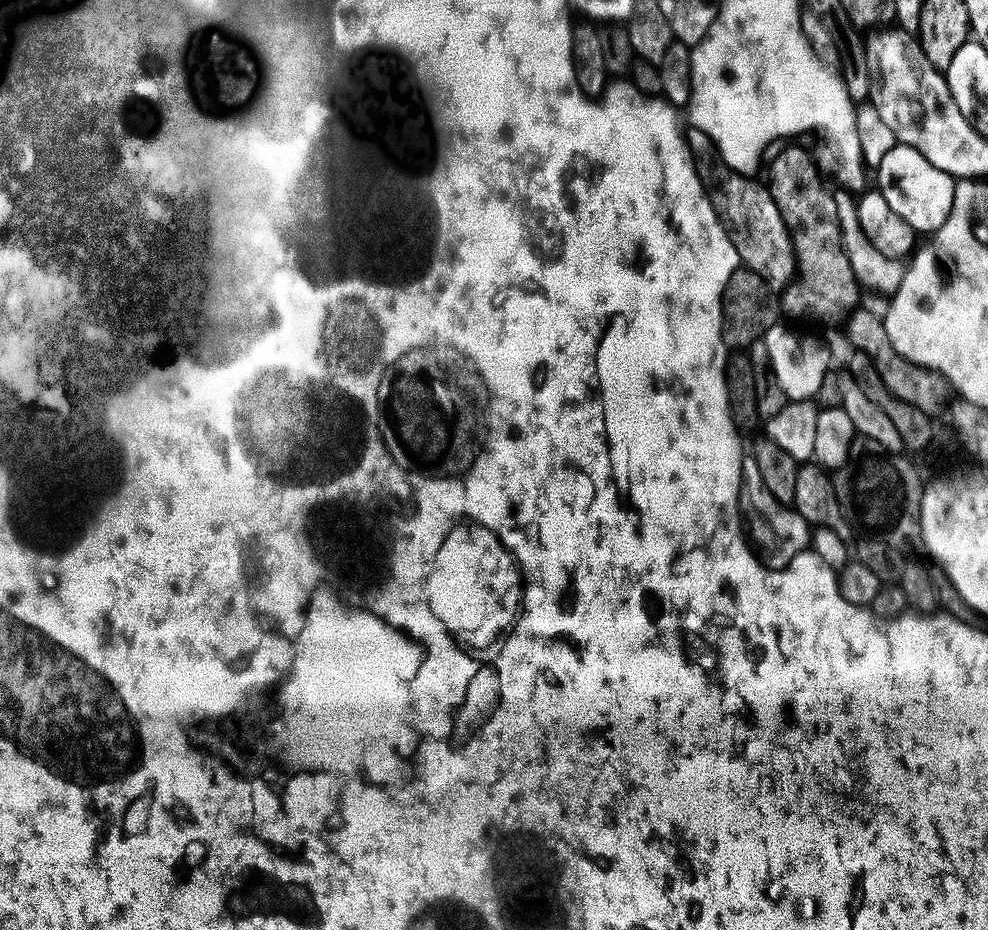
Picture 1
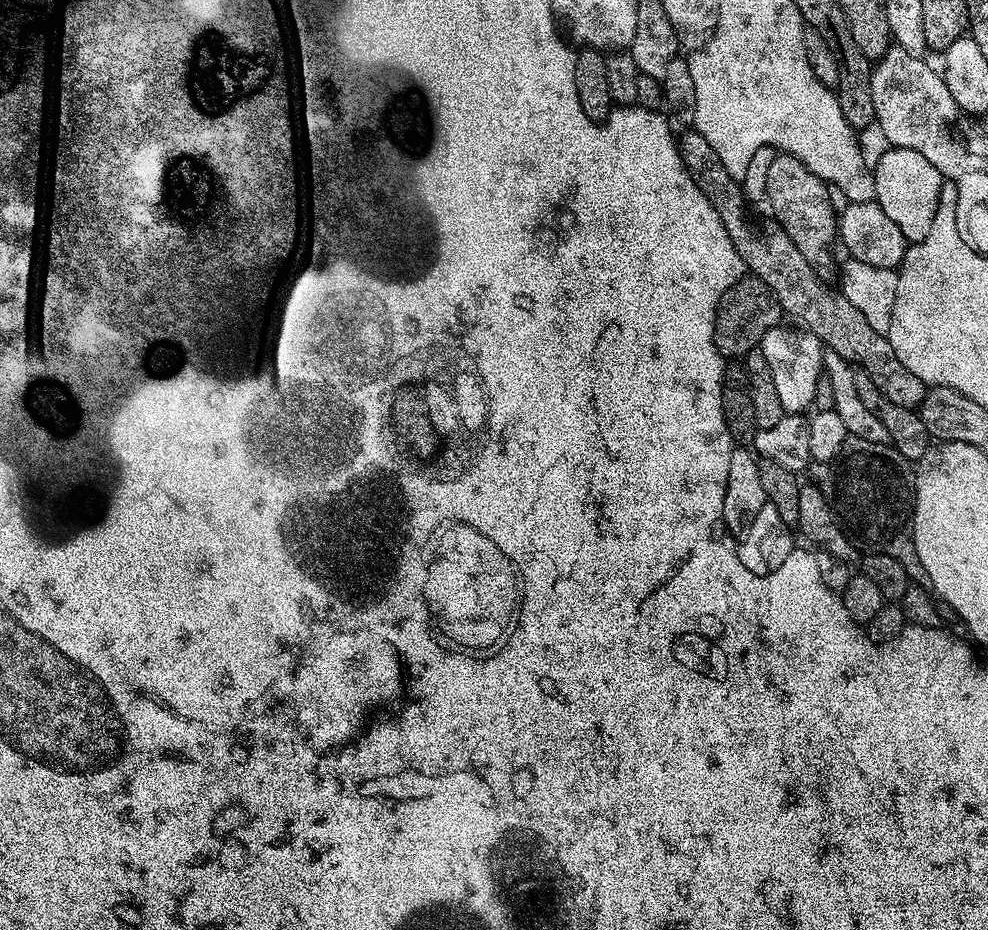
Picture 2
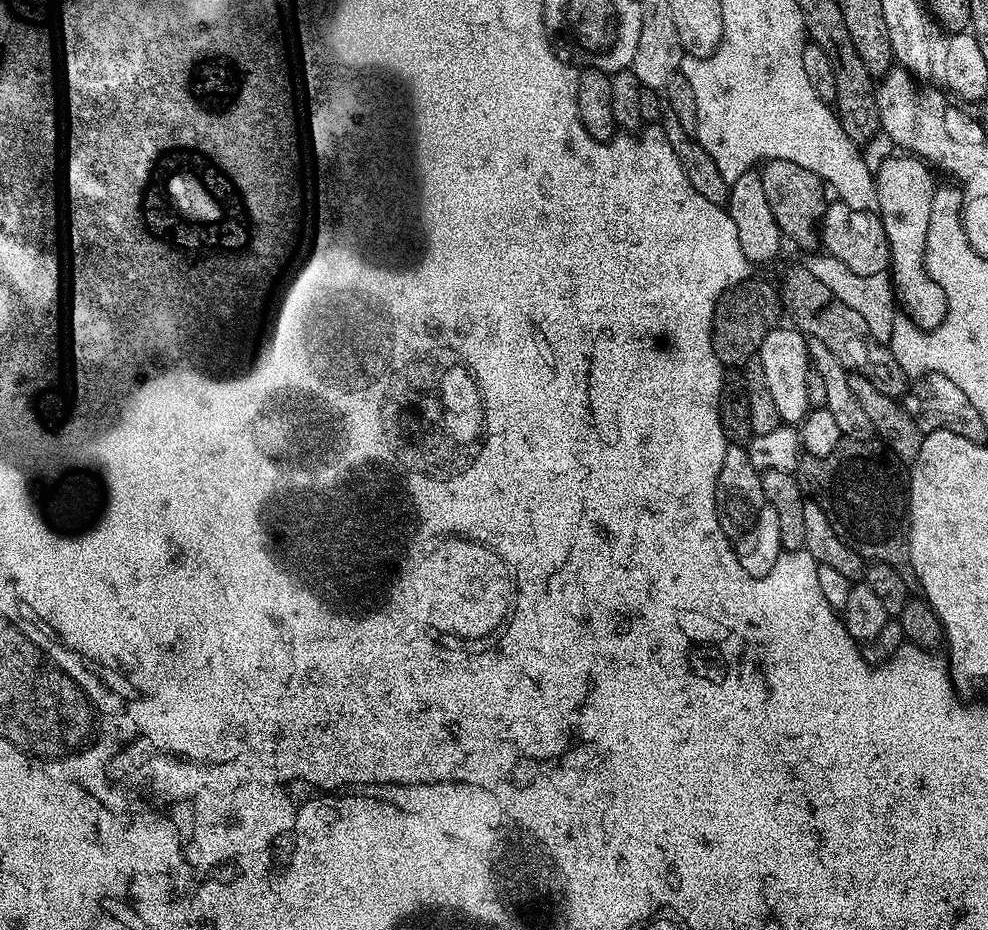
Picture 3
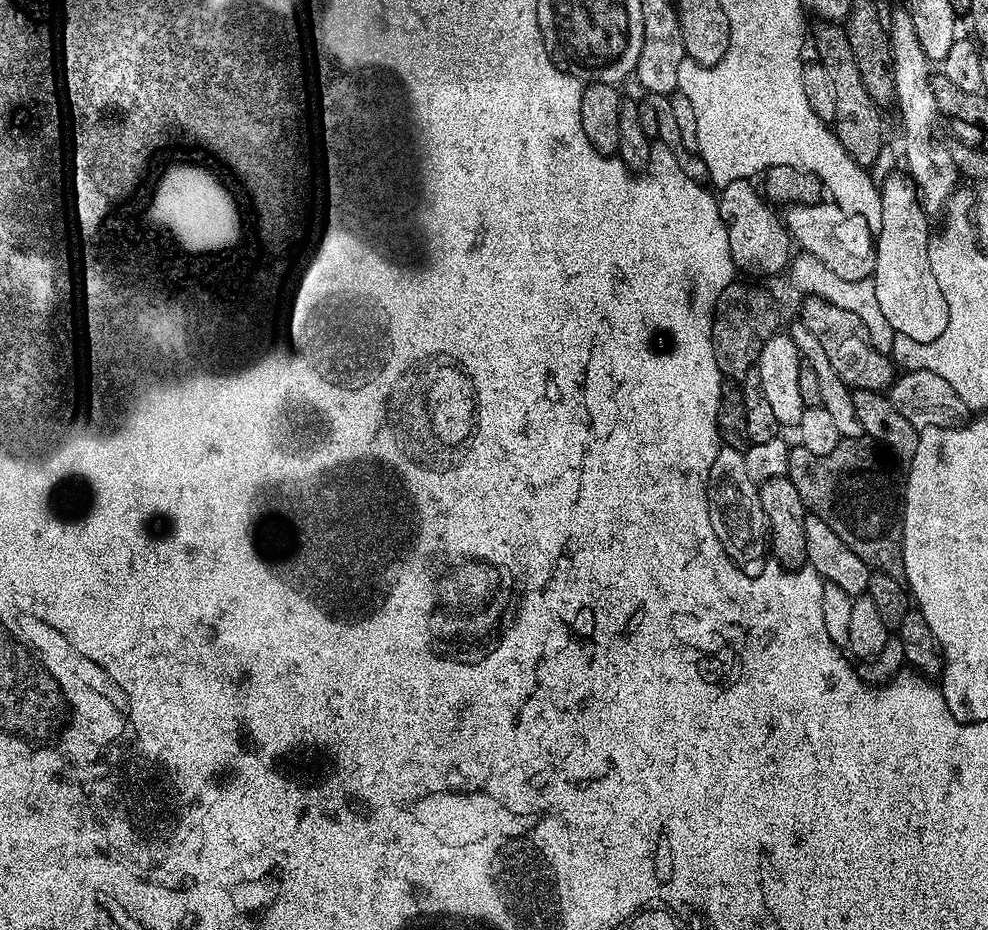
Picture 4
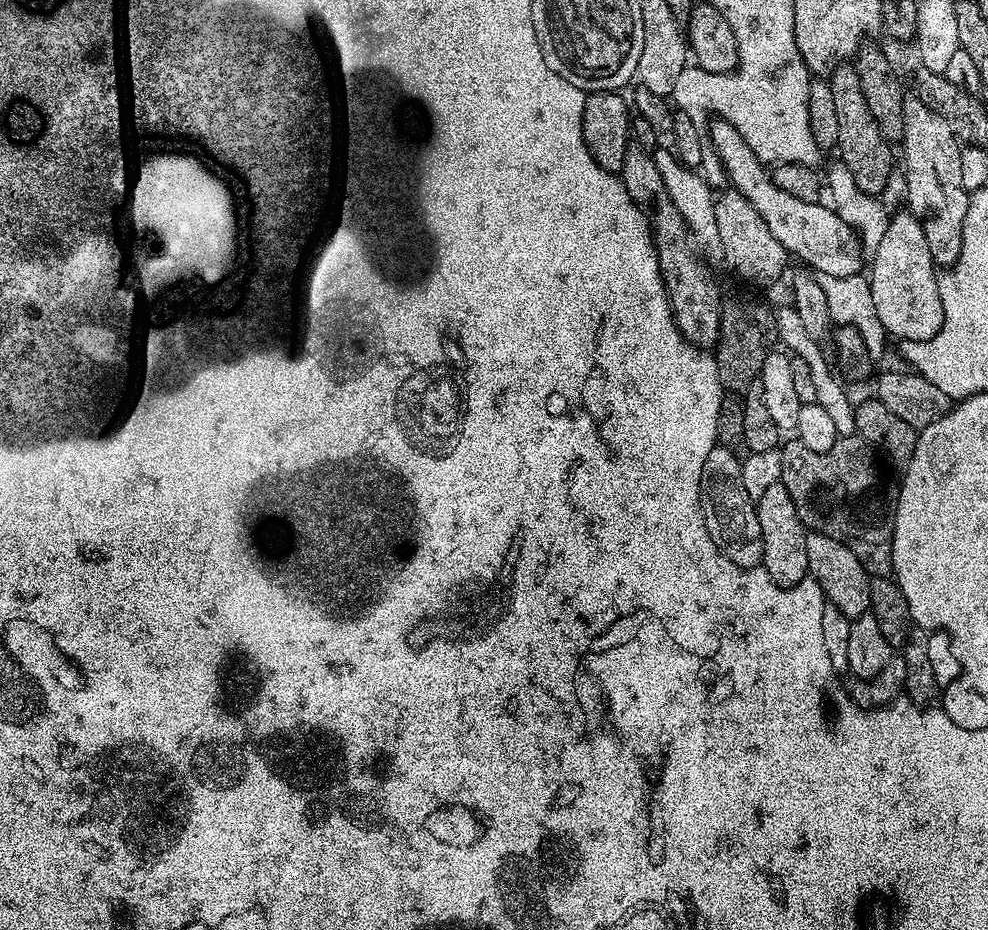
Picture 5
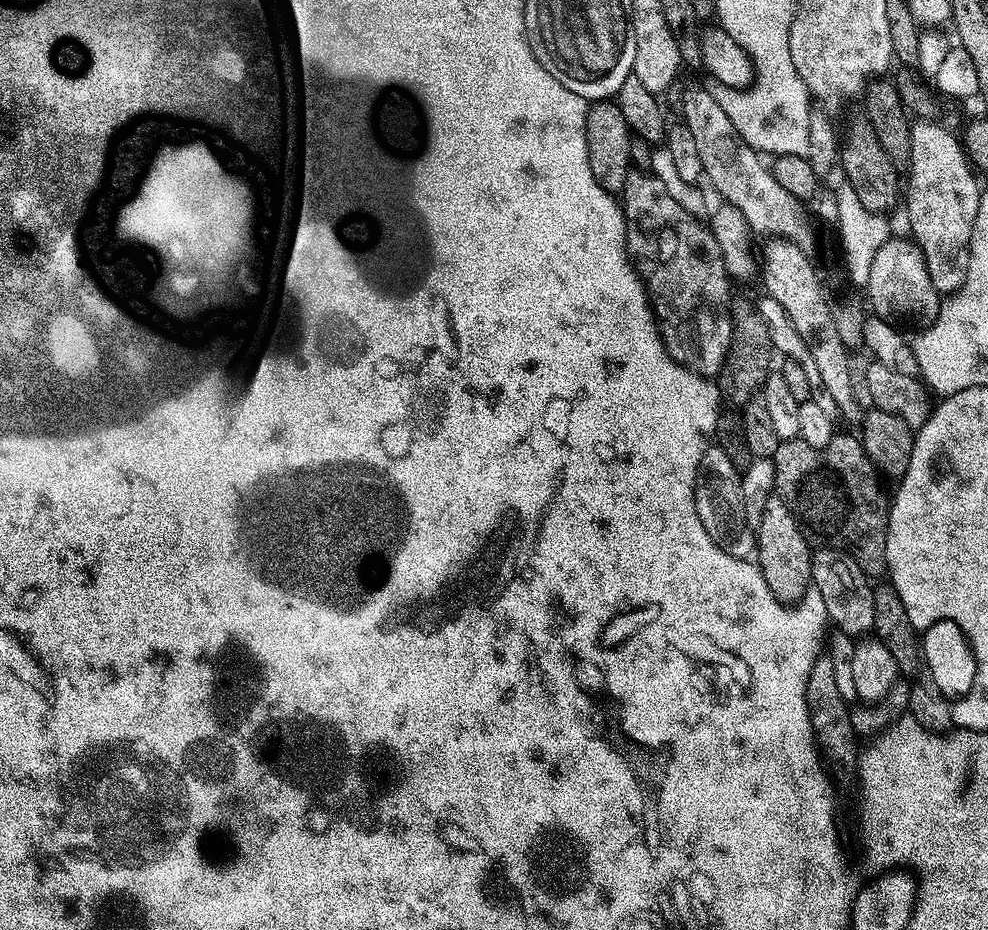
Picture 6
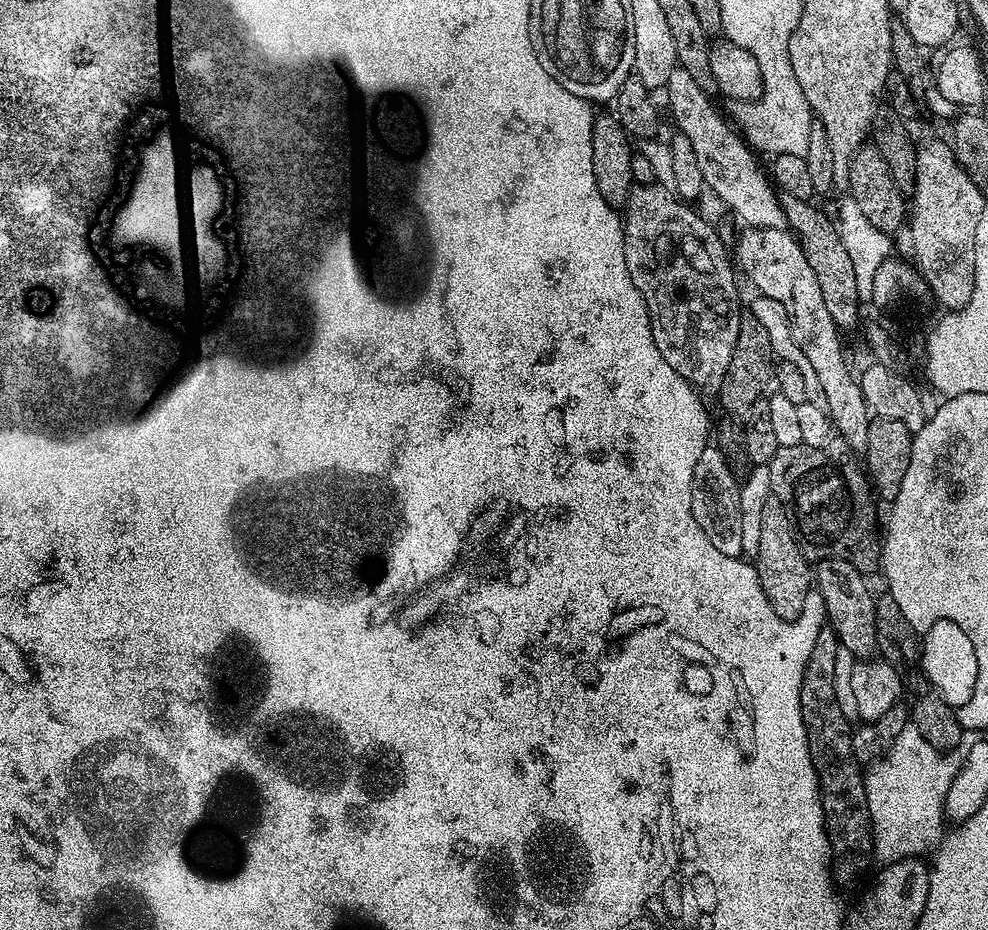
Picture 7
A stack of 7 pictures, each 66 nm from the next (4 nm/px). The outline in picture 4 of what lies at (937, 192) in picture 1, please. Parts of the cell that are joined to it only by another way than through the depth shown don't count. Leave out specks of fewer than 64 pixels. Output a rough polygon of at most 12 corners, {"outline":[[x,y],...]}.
{"outline":[[911,177],[881,183],[872,279],[897,335],[934,342],[949,303]]}

